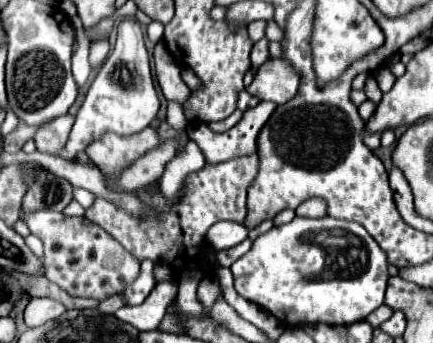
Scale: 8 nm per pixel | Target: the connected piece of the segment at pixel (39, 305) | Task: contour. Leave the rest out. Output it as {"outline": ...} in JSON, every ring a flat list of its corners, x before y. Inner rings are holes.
{"outline":[[35,297,25,307,25,325,39,327,47,321,59,319,59,315,63,315,63,311,67,311,67,309,61,301,55,301,49,297]]}

